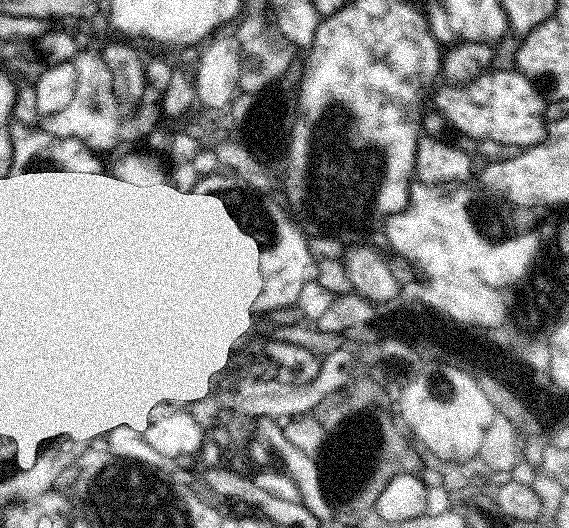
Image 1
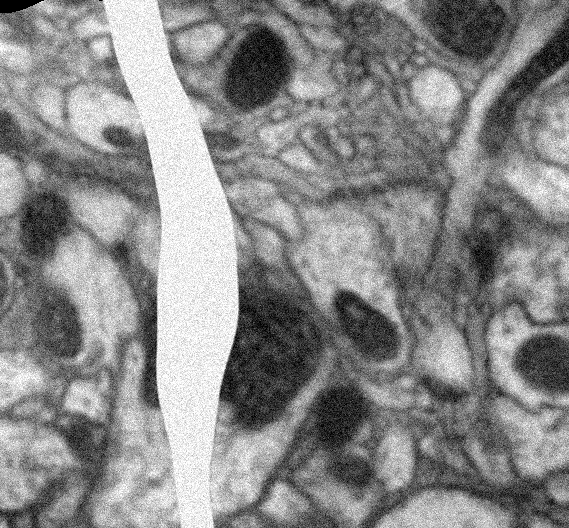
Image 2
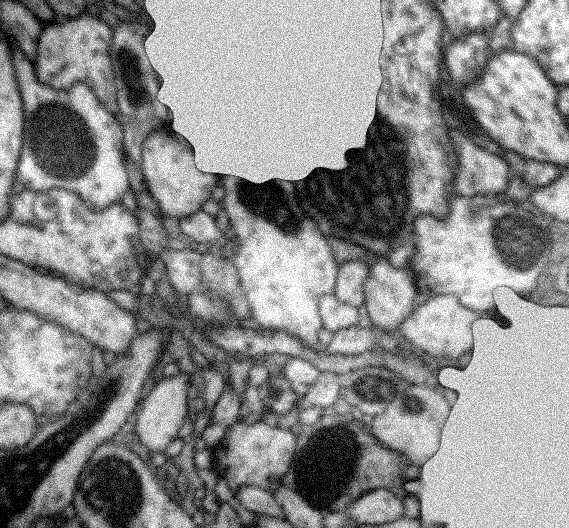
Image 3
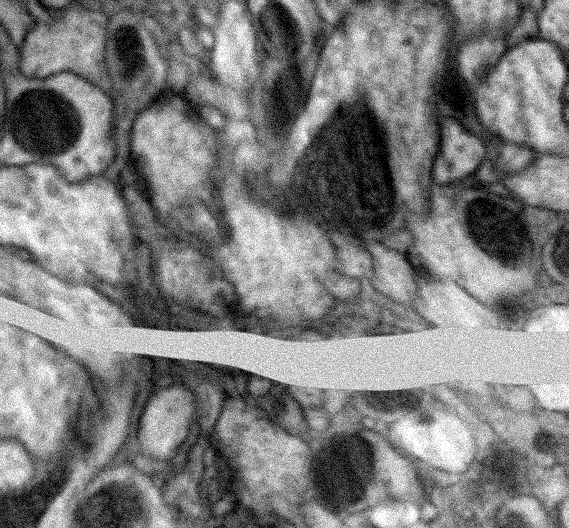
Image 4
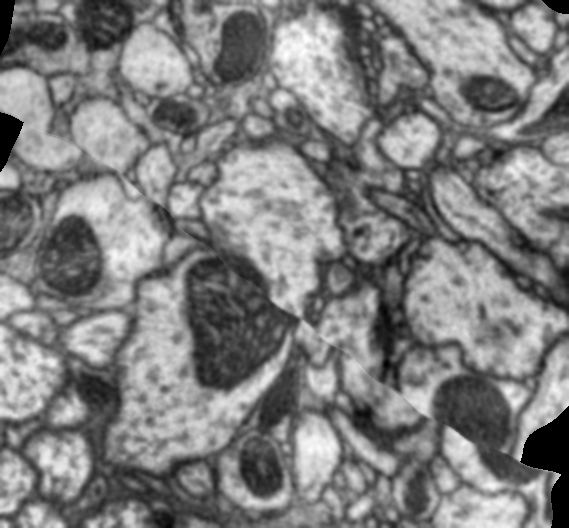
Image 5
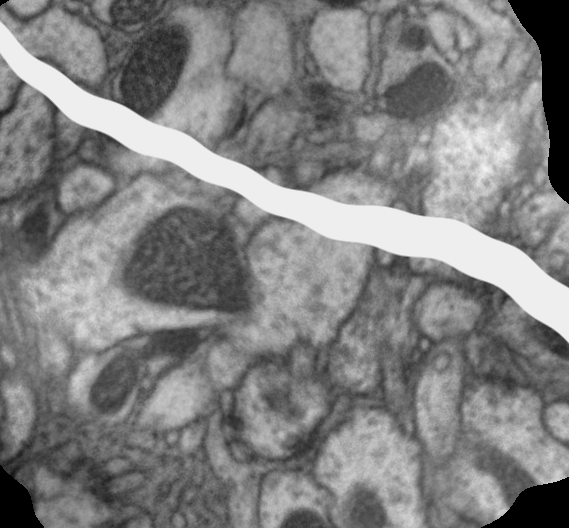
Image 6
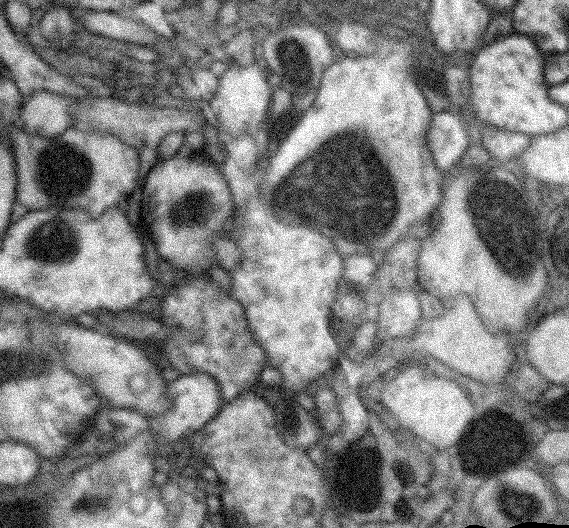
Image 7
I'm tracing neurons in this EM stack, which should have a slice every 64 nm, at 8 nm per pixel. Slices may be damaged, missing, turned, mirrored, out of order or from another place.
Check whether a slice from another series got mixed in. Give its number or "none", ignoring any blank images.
none

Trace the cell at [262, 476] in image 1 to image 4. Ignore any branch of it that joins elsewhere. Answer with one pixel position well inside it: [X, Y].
[292, 513]

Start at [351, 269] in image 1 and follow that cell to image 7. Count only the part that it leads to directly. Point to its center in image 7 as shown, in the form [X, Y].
[401, 315]

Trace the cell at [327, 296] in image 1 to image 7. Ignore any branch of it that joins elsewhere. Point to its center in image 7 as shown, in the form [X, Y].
[348, 308]

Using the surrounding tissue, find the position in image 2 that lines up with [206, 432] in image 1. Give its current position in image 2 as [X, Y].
[404, 90]

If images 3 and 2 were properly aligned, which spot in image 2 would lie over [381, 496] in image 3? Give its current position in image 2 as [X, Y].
[195, 49]

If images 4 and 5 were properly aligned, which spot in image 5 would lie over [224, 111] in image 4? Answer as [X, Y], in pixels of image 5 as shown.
[331, 405]

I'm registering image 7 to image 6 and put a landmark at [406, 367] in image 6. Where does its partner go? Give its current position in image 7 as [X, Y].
[160, 349]

